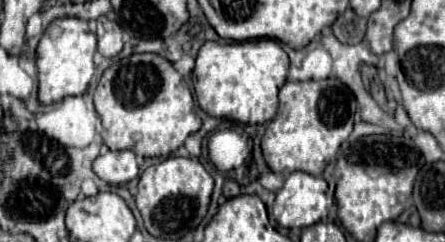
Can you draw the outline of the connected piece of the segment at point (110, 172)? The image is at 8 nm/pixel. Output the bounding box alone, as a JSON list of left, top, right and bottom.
[93,149,139,185]

